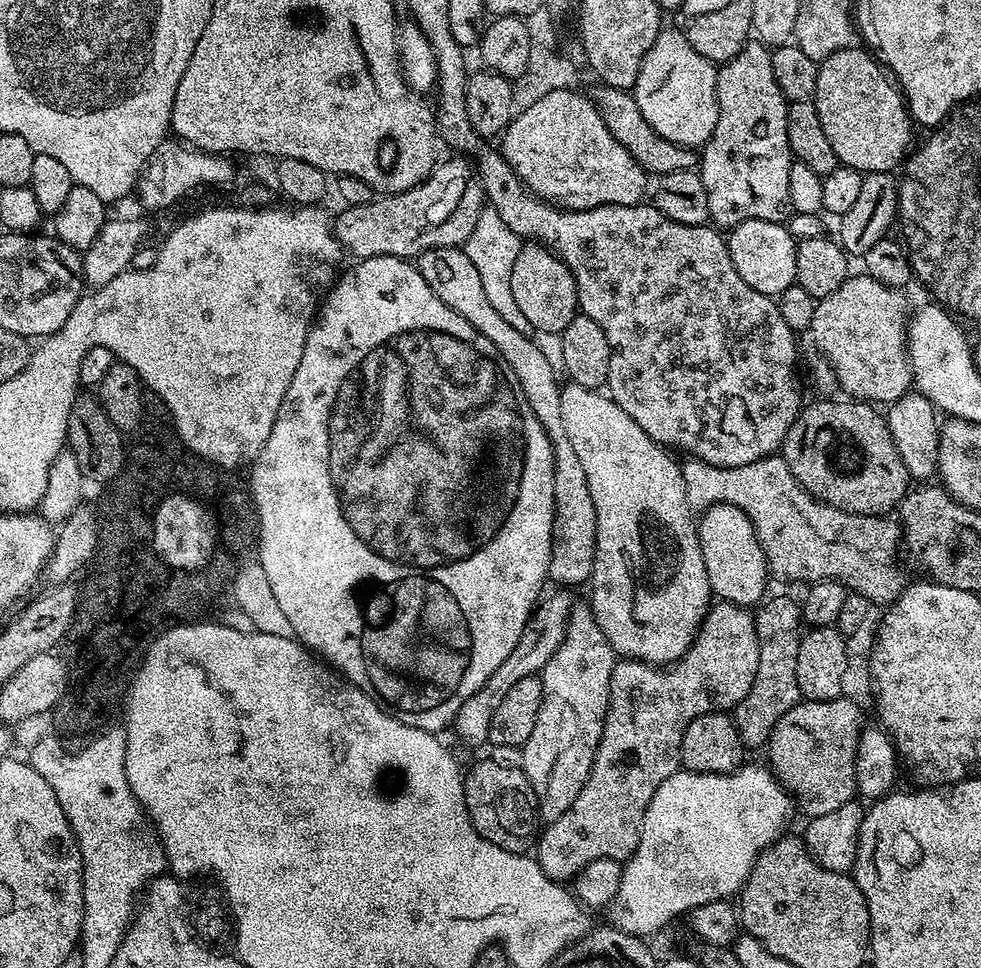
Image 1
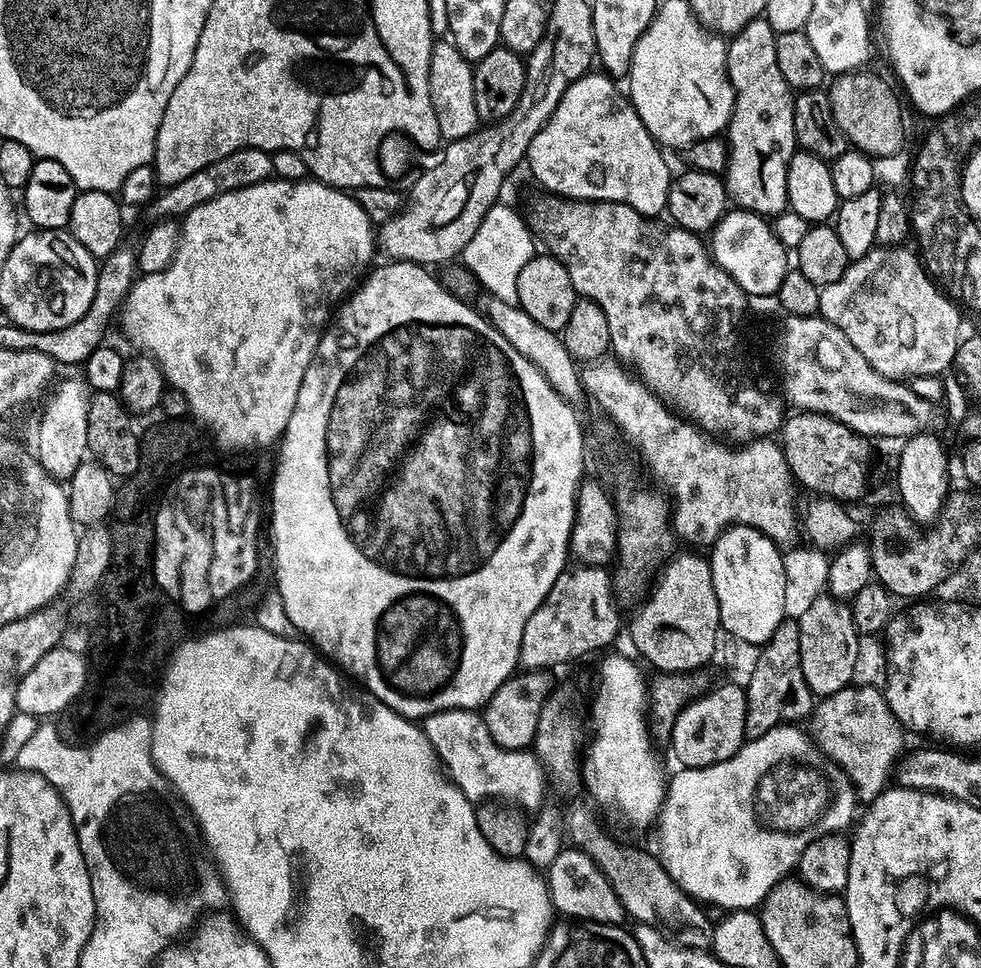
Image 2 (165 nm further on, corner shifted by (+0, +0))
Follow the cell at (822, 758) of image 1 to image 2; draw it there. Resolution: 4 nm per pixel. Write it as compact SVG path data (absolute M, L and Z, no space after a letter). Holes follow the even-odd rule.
M859 686L838 690L832 696L823 697L815 705L815 720L814 739L819 744L821 752L844 769L861 801L875 800L884 791L889 783L888 775L891 772L893 775L901 759L900 751L904 748L906 734L904 724L892 712L883 691L879 688Z

